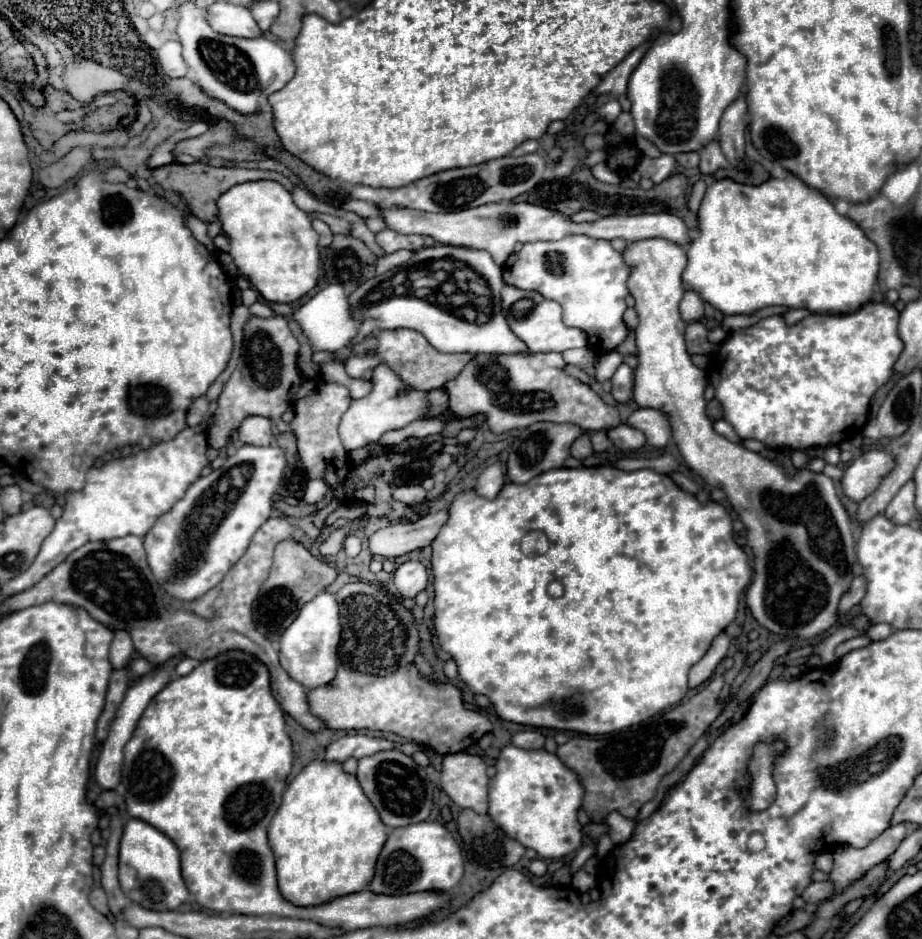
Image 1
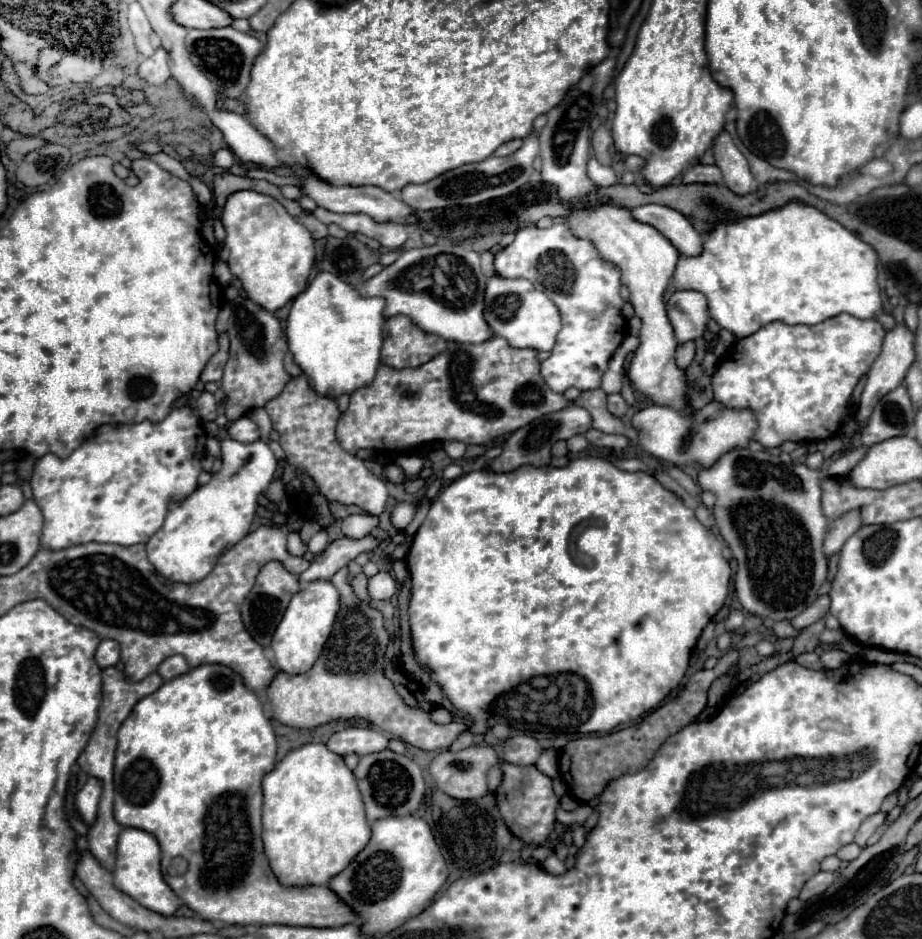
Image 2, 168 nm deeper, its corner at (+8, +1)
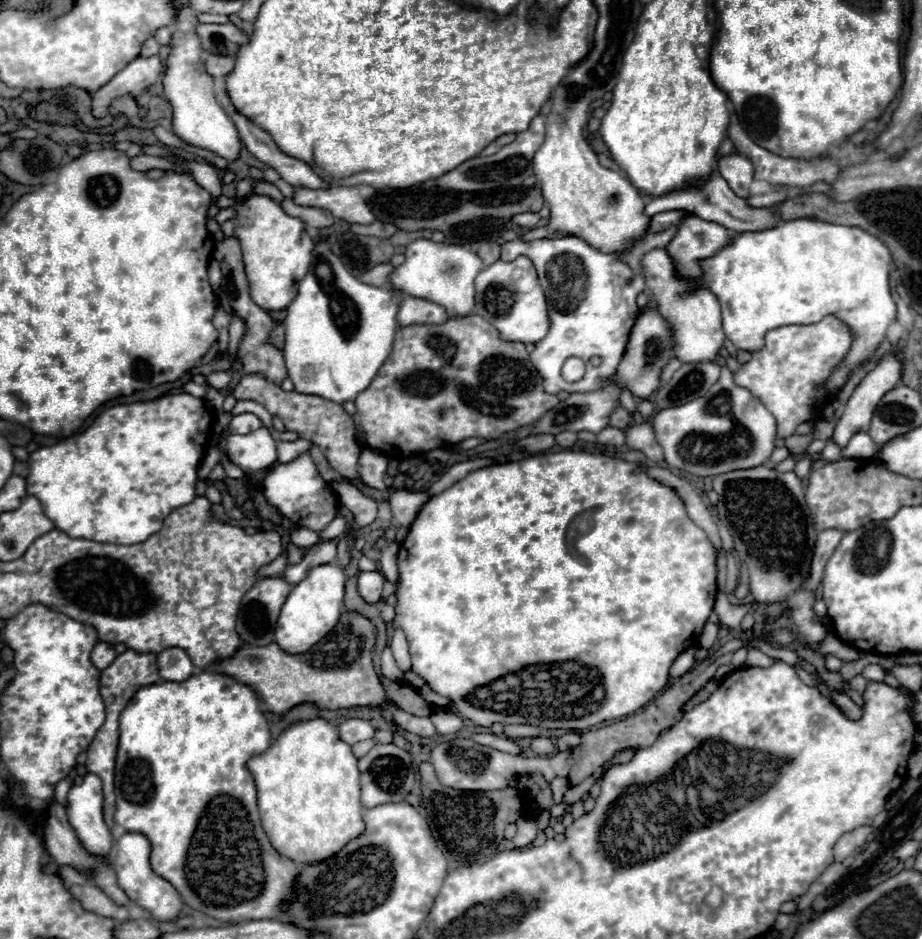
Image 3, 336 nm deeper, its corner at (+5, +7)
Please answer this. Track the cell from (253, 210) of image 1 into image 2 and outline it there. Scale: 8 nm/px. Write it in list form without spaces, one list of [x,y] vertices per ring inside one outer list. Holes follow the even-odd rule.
[[[239,191],[227,199],[221,221],[227,231],[225,249],[229,269],[241,281],[253,303],[273,313],[307,287],[315,261],[313,237],[285,207],[281,207],[281,203],[255,191]]]

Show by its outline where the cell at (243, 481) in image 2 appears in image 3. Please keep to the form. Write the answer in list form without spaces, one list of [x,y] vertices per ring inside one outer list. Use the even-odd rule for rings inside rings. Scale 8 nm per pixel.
[[[266,427],[248,435],[228,435],[226,451],[230,461],[246,473],[266,471],[272,463],[276,463],[276,441]]]

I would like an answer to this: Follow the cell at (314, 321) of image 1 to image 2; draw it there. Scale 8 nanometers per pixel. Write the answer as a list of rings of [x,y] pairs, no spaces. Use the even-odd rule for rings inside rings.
[[[321,271],[307,285],[303,293],[293,299],[289,317],[287,317],[287,343],[293,353],[293,361],[301,367],[305,377],[309,379],[309,387],[329,399],[337,399],[339,395],[351,395],[353,391],[367,387],[375,379],[375,371],[381,363],[381,345],[383,345],[383,325],[387,317],[383,315],[385,299],[381,297],[363,297],[359,291],[339,279],[335,273]]]

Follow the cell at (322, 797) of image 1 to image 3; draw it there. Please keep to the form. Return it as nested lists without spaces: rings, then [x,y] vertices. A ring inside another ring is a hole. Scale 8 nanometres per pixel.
[[[326,719],[302,721],[288,727],[262,755],[248,761],[248,769],[258,787],[258,809],[264,831],[272,847],[296,865],[324,861],[336,855],[348,841],[364,833],[364,807],[360,803],[360,771],[356,767],[356,757],[352,747],[340,741],[336,727],[332,727]]]

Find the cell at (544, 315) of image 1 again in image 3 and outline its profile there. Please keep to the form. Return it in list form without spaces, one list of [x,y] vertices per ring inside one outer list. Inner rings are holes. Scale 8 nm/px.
[[[518,257],[510,263],[496,261],[476,277],[476,307],[474,313],[492,323],[506,341],[538,343],[550,329],[550,315],[544,291],[538,283],[536,269],[528,257]]]

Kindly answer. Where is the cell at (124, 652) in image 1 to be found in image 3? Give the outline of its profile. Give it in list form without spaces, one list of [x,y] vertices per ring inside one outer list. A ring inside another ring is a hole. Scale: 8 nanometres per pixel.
[[[100,641],[100,643],[96,643],[96,647],[92,649],[92,663],[94,663],[100,671],[106,669],[114,659],[116,659],[116,651],[114,651],[114,647],[112,647],[110,643]]]

